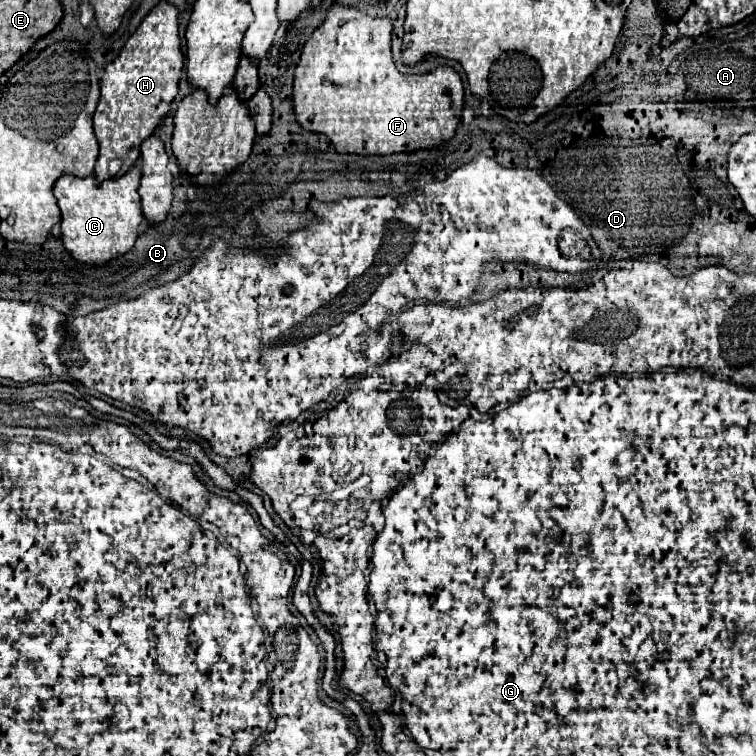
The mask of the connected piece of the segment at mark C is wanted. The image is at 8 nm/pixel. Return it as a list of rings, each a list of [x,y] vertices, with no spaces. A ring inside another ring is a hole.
[[[133,166],[127,174],[103,180],[101,184],[97,184],[95,174],[85,178],[67,174],[55,182],[55,198],[61,208],[61,240],[75,260],[85,264],[105,264],[133,248],[143,220],[137,194],[139,180],[141,168]]]

